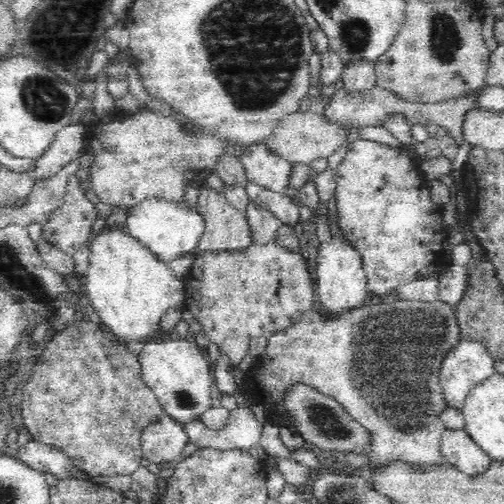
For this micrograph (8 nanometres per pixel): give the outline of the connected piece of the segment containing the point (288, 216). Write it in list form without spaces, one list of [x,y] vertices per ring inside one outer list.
[[[251,181],[246,182],[245,189],[248,199],[262,204],[268,210],[272,210],[282,220],[283,224],[290,224],[292,227],[300,224],[301,206],[295,196],[286,196],[286,194],[272,191]]]

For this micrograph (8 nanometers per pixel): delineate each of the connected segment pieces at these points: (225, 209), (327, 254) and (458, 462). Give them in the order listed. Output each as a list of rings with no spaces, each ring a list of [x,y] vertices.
[[[200,186],[197,202],[205,218],[205,230],[197,244],[200,251],[243,249],[254,243],[245,211],[232,206],[218,190]]]
[[[331,229],[330,238],[319,240],[316,246],[316,288],[317,306],[326,312],[353,309],[372,299],[367,290],[367,274],[362,253],[356,245],[338,229]]]
[[[445,428],[440,436],[440,449],[445,461],[470,475],[484,472],[493,460],[465,428]]]

